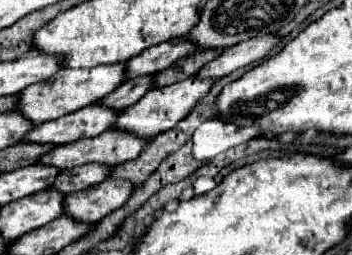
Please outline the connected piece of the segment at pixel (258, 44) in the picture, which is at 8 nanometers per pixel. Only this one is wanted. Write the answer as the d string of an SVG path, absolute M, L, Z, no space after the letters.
M266 34L262 38L252 38L252 40L240 42L232 48L224 50L218 58L204 64L194 76L218 80L218 78L242 68L242 66L248 66L248 64L264 58L272 50L272 46L276 46L278 42L280 42L280 36L274 36L274 34Z

